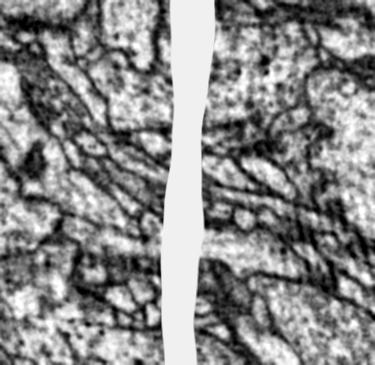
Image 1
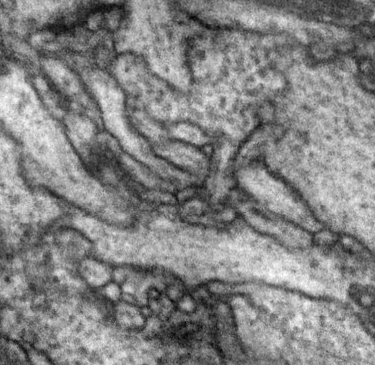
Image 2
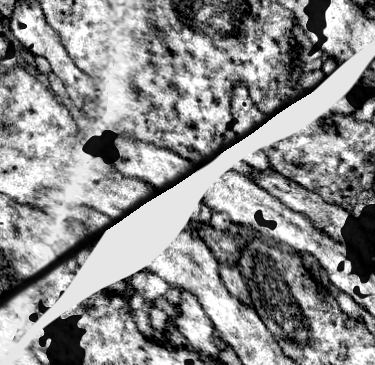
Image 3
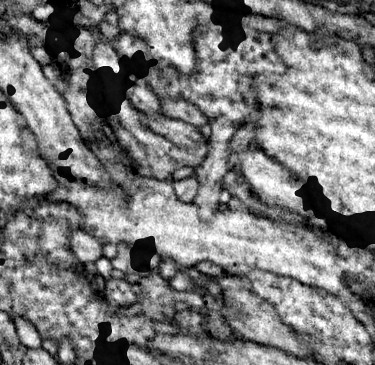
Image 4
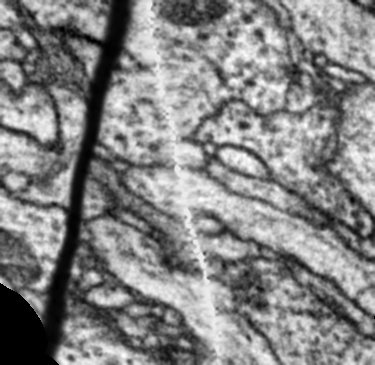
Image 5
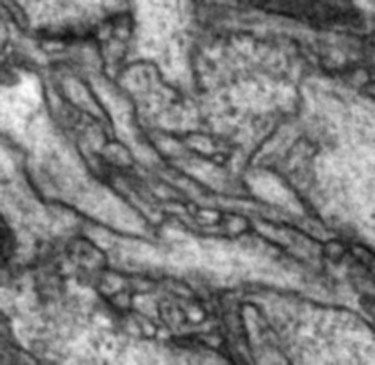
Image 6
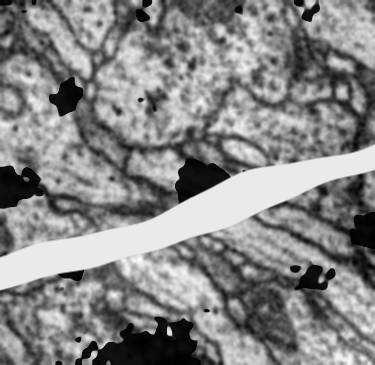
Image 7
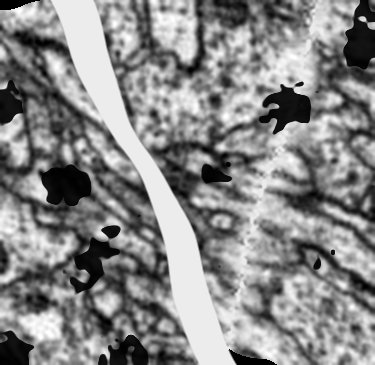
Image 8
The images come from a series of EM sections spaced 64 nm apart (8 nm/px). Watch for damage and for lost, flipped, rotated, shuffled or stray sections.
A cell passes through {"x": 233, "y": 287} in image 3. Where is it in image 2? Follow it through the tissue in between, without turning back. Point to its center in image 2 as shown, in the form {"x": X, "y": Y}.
{"x": 253, "y": 331}

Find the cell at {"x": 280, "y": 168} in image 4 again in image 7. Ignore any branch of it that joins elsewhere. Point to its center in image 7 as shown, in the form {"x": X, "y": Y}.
{"x": 243, "y": 153}

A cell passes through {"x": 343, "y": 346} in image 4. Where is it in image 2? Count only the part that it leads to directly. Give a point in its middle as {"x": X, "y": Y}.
{"x": 324, "y": 340}

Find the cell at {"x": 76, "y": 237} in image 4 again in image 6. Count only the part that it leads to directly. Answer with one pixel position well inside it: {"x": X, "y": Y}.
{"x": 111, "y": 283}

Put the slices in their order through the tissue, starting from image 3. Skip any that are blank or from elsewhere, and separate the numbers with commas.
3, 7, 5, 8, 1, 6, 2, 4

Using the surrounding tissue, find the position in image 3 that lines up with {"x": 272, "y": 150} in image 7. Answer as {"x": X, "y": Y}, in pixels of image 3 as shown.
{"x": 283, "y": 155}

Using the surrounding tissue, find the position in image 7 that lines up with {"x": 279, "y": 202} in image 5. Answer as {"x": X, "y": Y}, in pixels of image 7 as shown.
{"x": 296, "y": 228}

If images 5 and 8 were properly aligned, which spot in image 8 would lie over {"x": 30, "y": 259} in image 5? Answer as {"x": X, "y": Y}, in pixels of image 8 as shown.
{"x": 0, "y": 258}

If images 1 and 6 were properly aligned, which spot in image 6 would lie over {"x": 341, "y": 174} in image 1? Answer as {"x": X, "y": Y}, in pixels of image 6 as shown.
{"x": 349, "y": 182}

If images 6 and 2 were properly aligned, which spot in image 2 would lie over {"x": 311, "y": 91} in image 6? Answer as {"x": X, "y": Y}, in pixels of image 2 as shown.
{"x": 300, "y": 81}

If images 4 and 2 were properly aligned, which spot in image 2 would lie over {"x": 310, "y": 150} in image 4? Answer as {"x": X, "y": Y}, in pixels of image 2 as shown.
{"x": 312, "y": 164}

